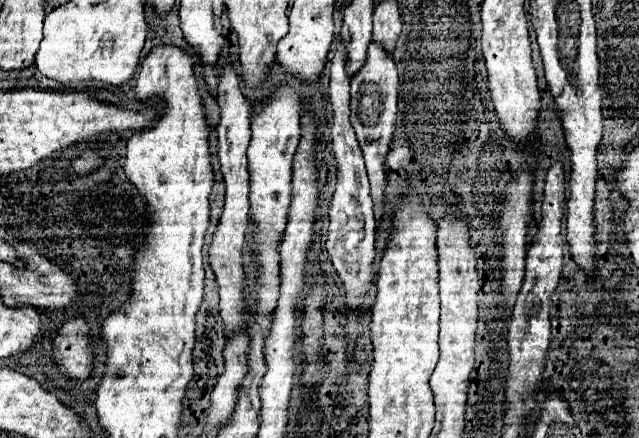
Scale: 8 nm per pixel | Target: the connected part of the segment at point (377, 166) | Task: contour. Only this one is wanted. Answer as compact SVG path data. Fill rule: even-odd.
M376 41L368 45L368 57L364 67L358 71L358 75L352 77L352 127L356 131L360 149L364 153L370 187L372 187L372 199L374 199L374 217L376 221L382 217L382 193L384 193L384 181L386 181L386 167L384 159L394 135L394 123L398 113L398 71L388 51L382 51Z

